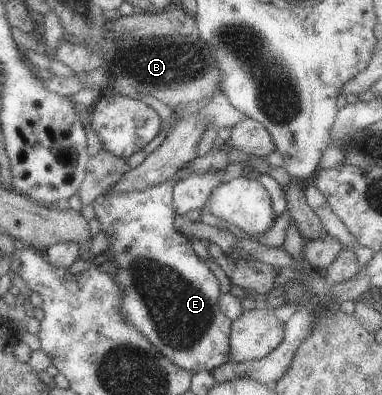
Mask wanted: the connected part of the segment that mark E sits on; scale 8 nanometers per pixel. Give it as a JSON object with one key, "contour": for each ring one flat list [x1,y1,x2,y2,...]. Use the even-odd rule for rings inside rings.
{"contour":[[170,179,147,190,106,193,99,196,92,206,101,224,101,231,109,234,111,248,104,253,111,256,110,262,117,264,117,274,113,276,113,280,119,282,123,292,123,318,129,320,131,326,141,330,139,334,143,334,175,366,195,375,200,371,212,372,217,366,228,363,233,320,226,318,219,310,217,298,222,296,219,280,195,254,193,241,180,234,174,226,177,215,173,208,173,188,176,182]]}

